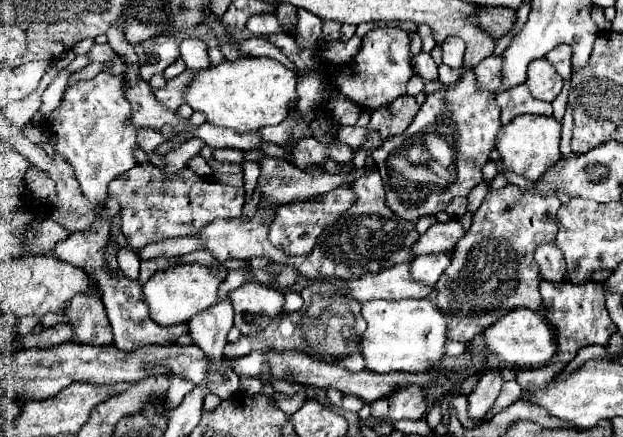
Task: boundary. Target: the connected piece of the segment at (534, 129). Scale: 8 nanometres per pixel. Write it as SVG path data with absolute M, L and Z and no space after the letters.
M529 114L529 116L517 116L507 126L501 126L495 148L507 170L535 182L541 178L541 174L545 174L549 166L553 166L553 162L557 162L557 158L561 158L559 140L561 140L561 124L555 118Z

